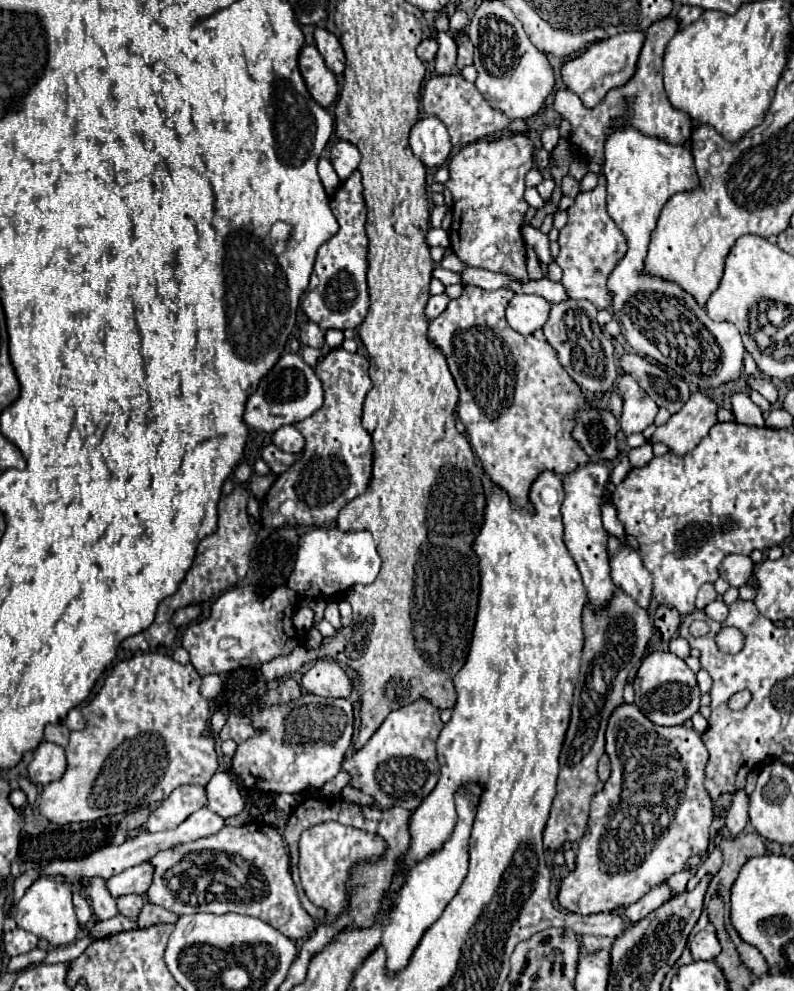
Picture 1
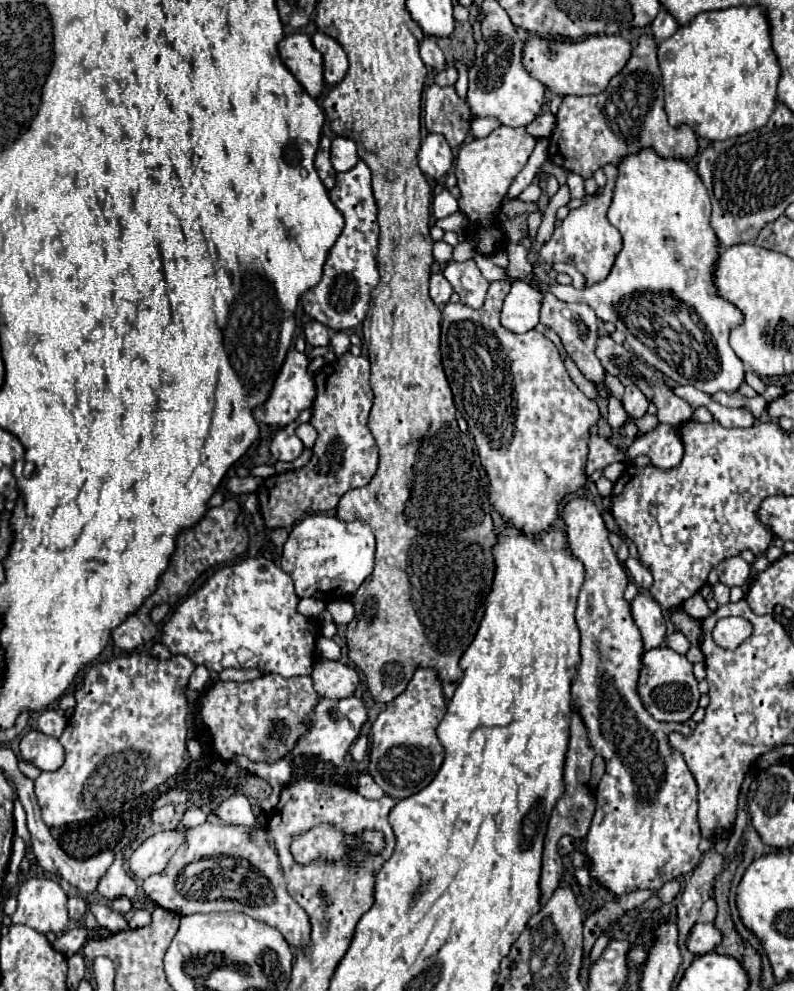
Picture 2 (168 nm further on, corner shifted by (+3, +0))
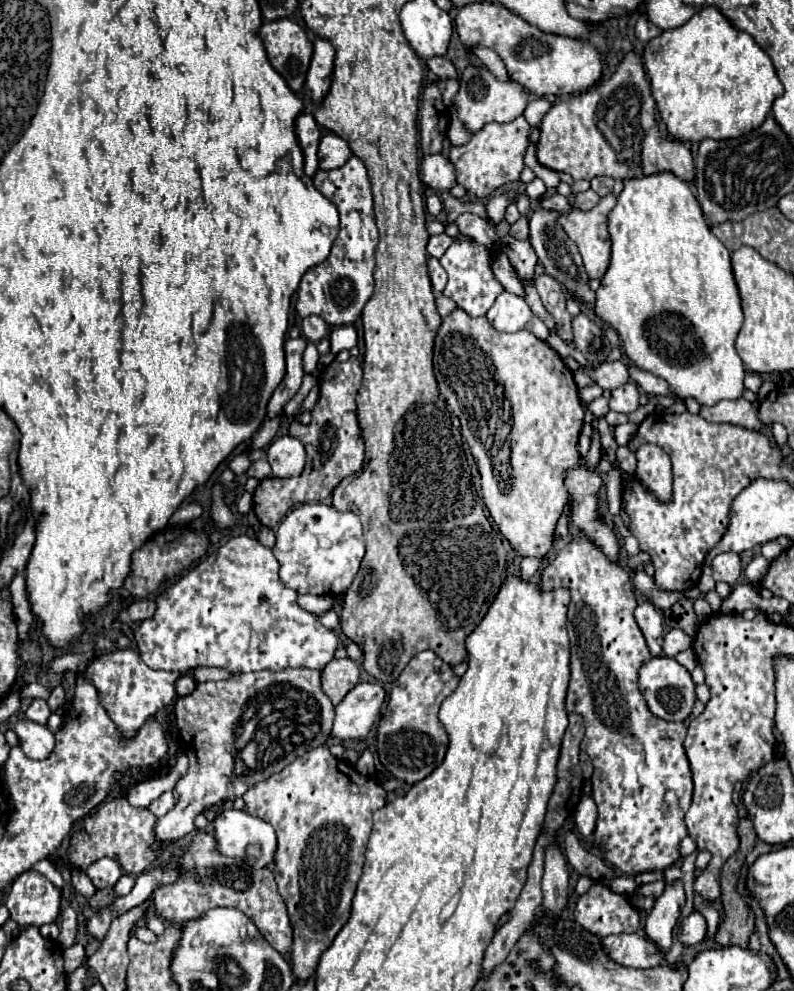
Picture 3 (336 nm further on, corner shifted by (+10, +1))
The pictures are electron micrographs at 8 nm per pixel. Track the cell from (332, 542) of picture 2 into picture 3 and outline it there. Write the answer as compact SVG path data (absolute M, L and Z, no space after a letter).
M324 502L302 504L280 522L272 552L280 564L280 582L288 588L294 588L298 594L344 596L364 556L360 518L354 512L338 512Z

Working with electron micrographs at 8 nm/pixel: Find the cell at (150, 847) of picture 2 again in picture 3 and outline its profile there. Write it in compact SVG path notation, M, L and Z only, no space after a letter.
M260 670L222 682L196 684L192 694L176 698L174 722L188 756L188 772L176 782L176 806L156 824L158 840L184 838L196 830L194 818L204 808L242 796L304 752L326 744L332 732L334 704L320 688L320 670Z

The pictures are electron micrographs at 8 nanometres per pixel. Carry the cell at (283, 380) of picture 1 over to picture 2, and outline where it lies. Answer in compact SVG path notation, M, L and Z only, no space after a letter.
M293 347L289 349L283 365L281 365L281 371L271 387L271 393L267 397L267 401L261 405L261 407L255 407L253 409L253 417L255 421L259 423L265 423L265 425L277 425L277 427L285 427L289 425L291 421L295 421L299 417L301 411L309 409L313 405L313 397L315 397L315 383L313 383L313 377L309 375L307 371L307 355L305 353L299 353L295 351Z

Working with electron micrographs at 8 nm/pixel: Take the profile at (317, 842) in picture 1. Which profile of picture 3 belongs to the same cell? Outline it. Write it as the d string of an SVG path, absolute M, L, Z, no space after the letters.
M198 832L192 838L192 842L184 848L184 854L178 858L178 866L182 868L180 878L174 884L162 886L154 892L156 916L176 926L184 926L190 920L202 918L212 908L238 908L256 924L272 948L276 948L280 954L292 950L292 926L286 904L278 894L272 870L256 870L244 860L218 856L218 850L214 848L214 834L210 832Z

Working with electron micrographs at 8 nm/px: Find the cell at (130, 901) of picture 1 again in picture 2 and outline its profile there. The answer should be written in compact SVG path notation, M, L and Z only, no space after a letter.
M122 843L119 844L116 851L115 860L111 863L111 867L107 869L105 877L99 881L99 887L97 891L113 901L113 899L119 899L119 897L127 897L127 899L133 899L135 893L137 893L137 883L135 879L127 873L125 869L125 849L128 845Z

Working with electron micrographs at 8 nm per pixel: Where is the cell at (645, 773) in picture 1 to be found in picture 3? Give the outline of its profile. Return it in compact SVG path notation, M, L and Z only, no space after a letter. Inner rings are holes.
M576 536L542 570L540 590L548 592L554 588L570 590L568 636L572 676L566 696L566 712L582 714L586 724L586 734L580 748L590 756L594 764L592 798L598 806L598 824L592 834L594 844L602 852L606 862L626 874L666 870L680 860L678 844L684 836L688 836L684 814L692 802L692 772L682 746L682 740L686 738L686 726L682 722L656 718L648 710L638 690L638 670L646 660L652 658L652 654L648 652L642 630L634 618L634 610L638 604L630 574L622 566L608 562L606 556L602 556L602 552L598 552L598 548L590 544L590 540L586 540L584 536ZM668 790L676 792L678 808L666 806L664 794Z

